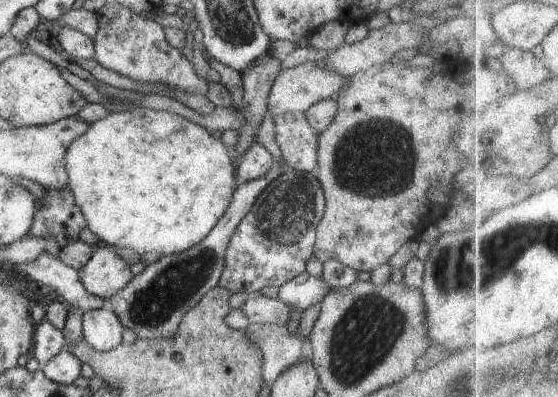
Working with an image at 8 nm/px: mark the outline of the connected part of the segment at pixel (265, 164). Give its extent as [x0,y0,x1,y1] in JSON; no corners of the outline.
[236,142,273,185]

